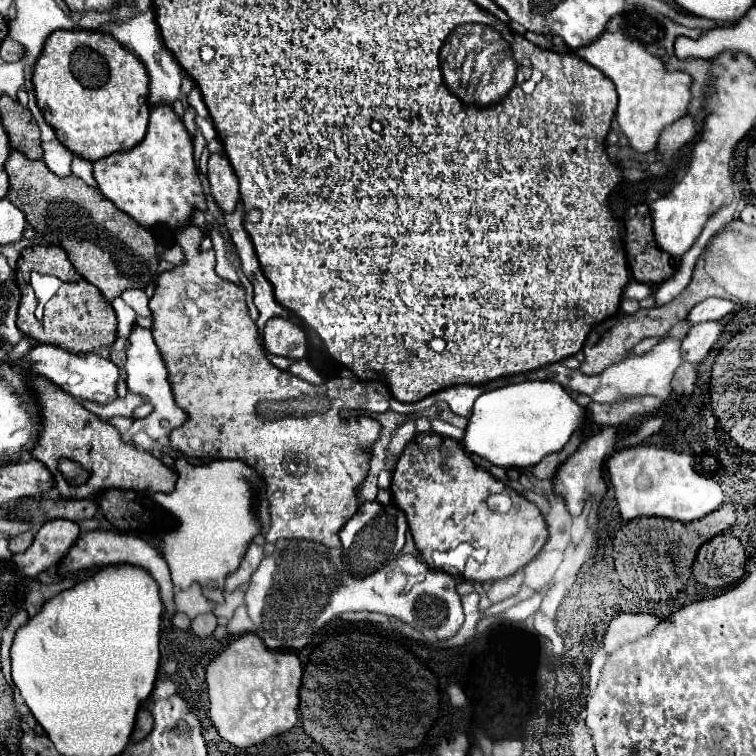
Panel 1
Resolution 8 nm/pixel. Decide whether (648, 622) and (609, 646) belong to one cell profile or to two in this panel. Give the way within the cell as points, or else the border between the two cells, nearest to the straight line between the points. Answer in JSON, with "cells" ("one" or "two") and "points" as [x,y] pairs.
{"cells":"one","points":[[627,626]]}

